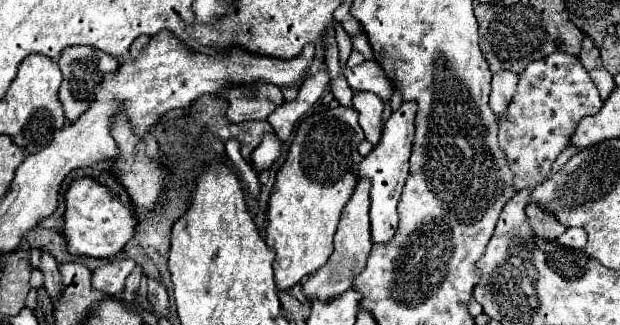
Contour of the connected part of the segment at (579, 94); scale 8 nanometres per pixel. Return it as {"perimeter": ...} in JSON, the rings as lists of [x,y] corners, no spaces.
{"perimeter":[[[558,51],[530,63],[520,73],[512,103],[506,113],[500,115],[498,141],[510,161],[510,169],[516,175],[514,187],[520,191],[542,183],[554,159],[566,149],[578,121],[586,115],[594,115],[600,107],[600,93],[588,77],[588,71],[580,65],[578,57]]]}

